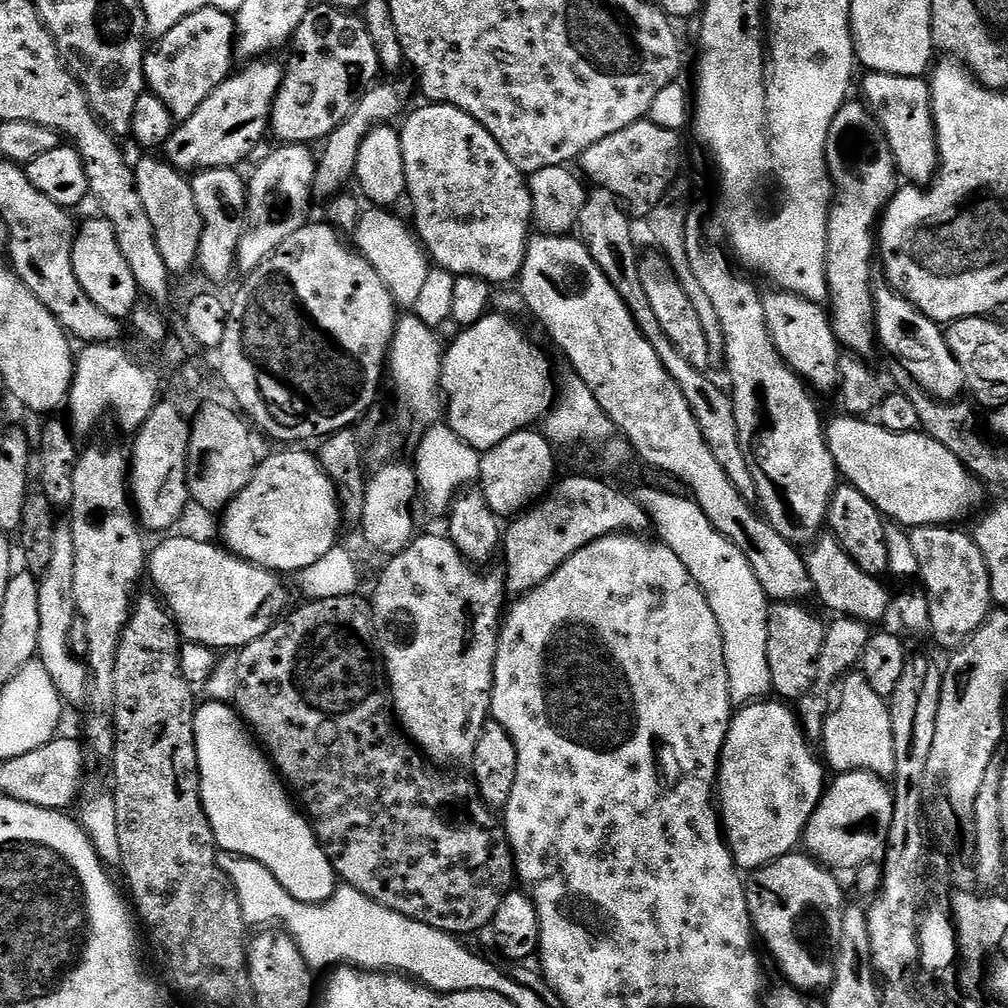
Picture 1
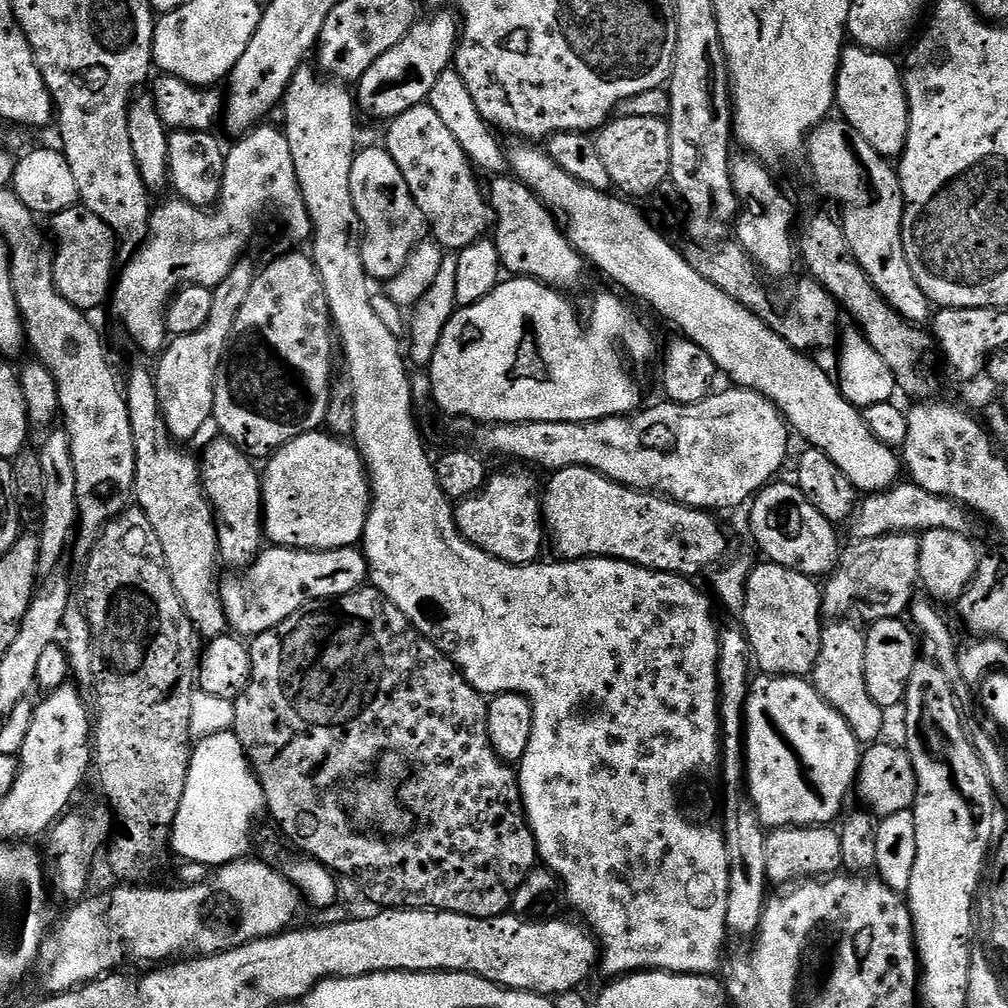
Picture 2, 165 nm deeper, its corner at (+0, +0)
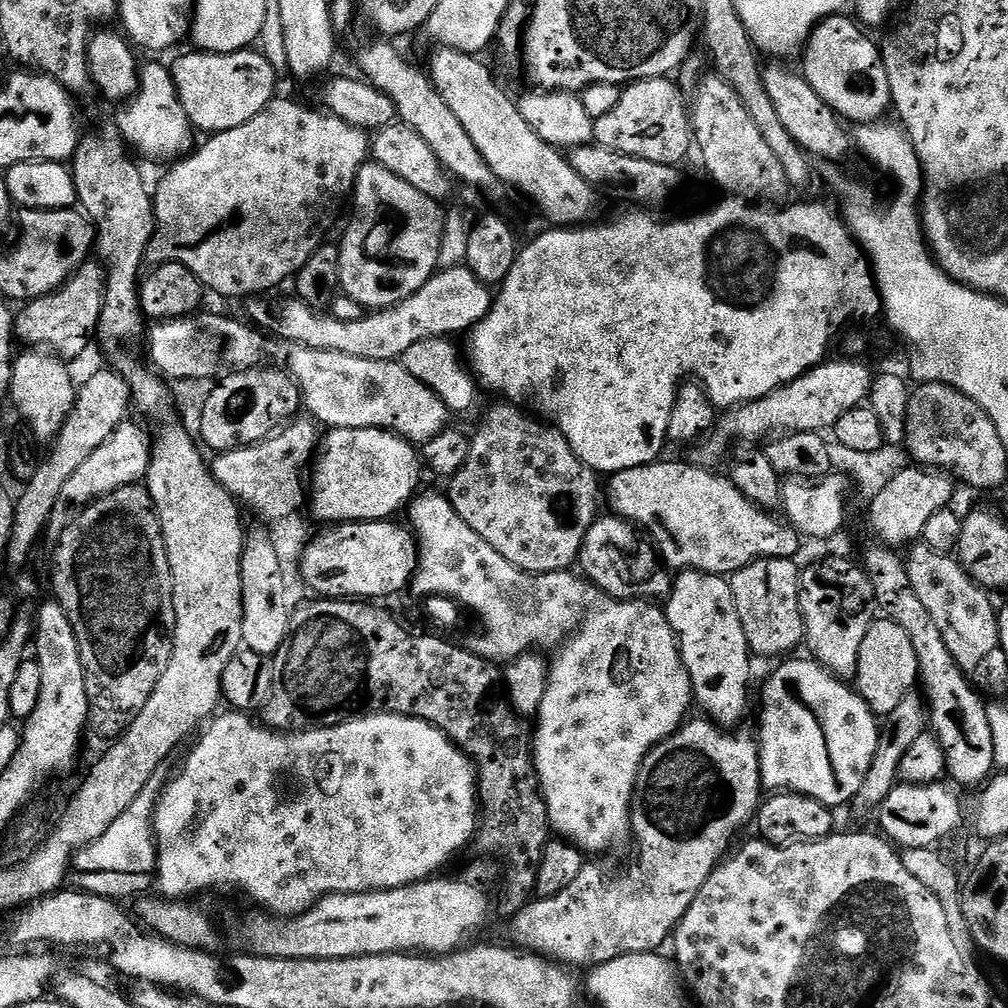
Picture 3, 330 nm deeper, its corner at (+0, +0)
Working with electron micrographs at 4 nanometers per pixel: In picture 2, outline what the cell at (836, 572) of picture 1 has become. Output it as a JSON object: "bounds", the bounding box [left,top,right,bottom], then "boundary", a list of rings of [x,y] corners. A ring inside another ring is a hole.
{"bounds":[747,483,842,577],"boundary":[[[770,483],[757,492],[747,509],[748,524],[752,527],[757,546],[764,551],[763,559],[786,566],[786,570],[798,570],[798,574],[827,577],[835,572],[836,565],[840,563],[842,543],[836,537],[837,529],[808,501],[806,494],[802,494],[795,483],[780,483]]]}

